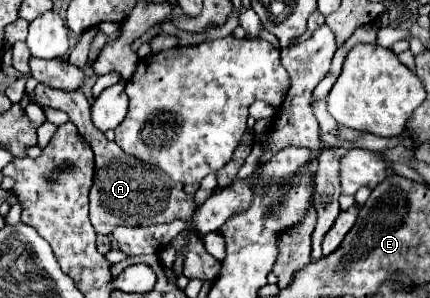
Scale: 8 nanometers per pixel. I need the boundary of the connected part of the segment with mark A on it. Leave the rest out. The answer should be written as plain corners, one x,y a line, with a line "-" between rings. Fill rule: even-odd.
42,83
36,85
36,103
66,111
70,121
78,127
80,135
90,143
96,155
96,179
90,189
90,221
100,235
110,235
116,225
154,225
170,223
174,219
192,221
198,205
194,197
184,193
182,185
160,173
160,169
146,167
136,157
124,153
114,141
108,141
92,123
92,109
82,91
58,91

